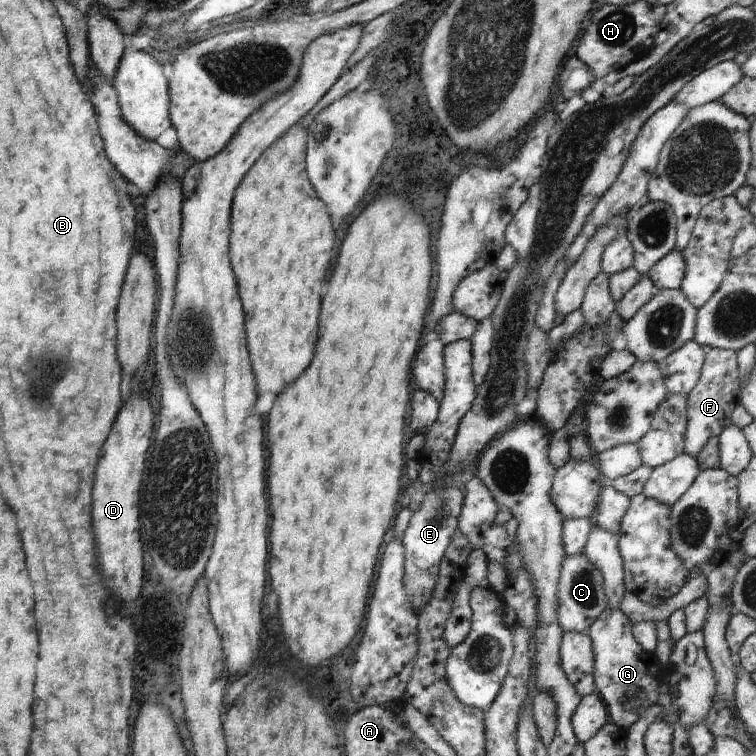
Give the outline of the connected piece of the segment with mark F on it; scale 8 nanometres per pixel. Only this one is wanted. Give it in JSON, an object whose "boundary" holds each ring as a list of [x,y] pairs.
{"boundary":[[[709,348],[696,387],[687,395],[687,428],[684,434],[683,453],[694,459],[701,454],[708,440],[718,437],[731,425],[731,412],[740,404],[741,379],[734,352]]]}

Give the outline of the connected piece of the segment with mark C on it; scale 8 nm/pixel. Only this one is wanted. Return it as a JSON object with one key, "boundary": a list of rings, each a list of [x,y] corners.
{"boundary":[[[583,554],[566,555],[557,583],[557,620],[562,631],[587,632],[609,606],[602,572]]]}

